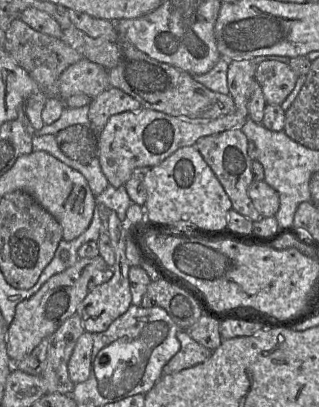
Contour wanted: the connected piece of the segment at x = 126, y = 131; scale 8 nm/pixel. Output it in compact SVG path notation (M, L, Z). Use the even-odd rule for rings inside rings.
M252 59L230 61L227 83L229 95L235 104L235 111L231 114L215 119L201 119L175 117L160 111L141 108L139 111L125 111L112 115L106 125L97 132L97 157L109 184L116 188L124 186L136 168L158 165L179 148L194 146L202 137L241 128L249 118L247 104L257 66L258 64Z

